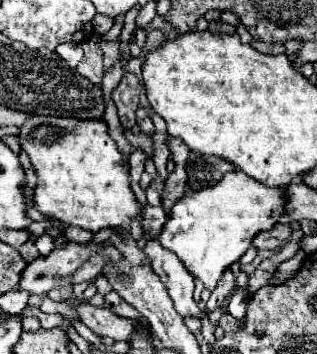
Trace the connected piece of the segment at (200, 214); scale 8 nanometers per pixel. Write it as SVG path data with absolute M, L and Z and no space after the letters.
M233 171L231 175L223 175L213 187L185 193L183 199L173 205L159 241L165 249L173 251L207 289L213 289L221 273L251 247L253 237L285 217L285 203L285 189L265 187L249 175L243 175L243 171Z

